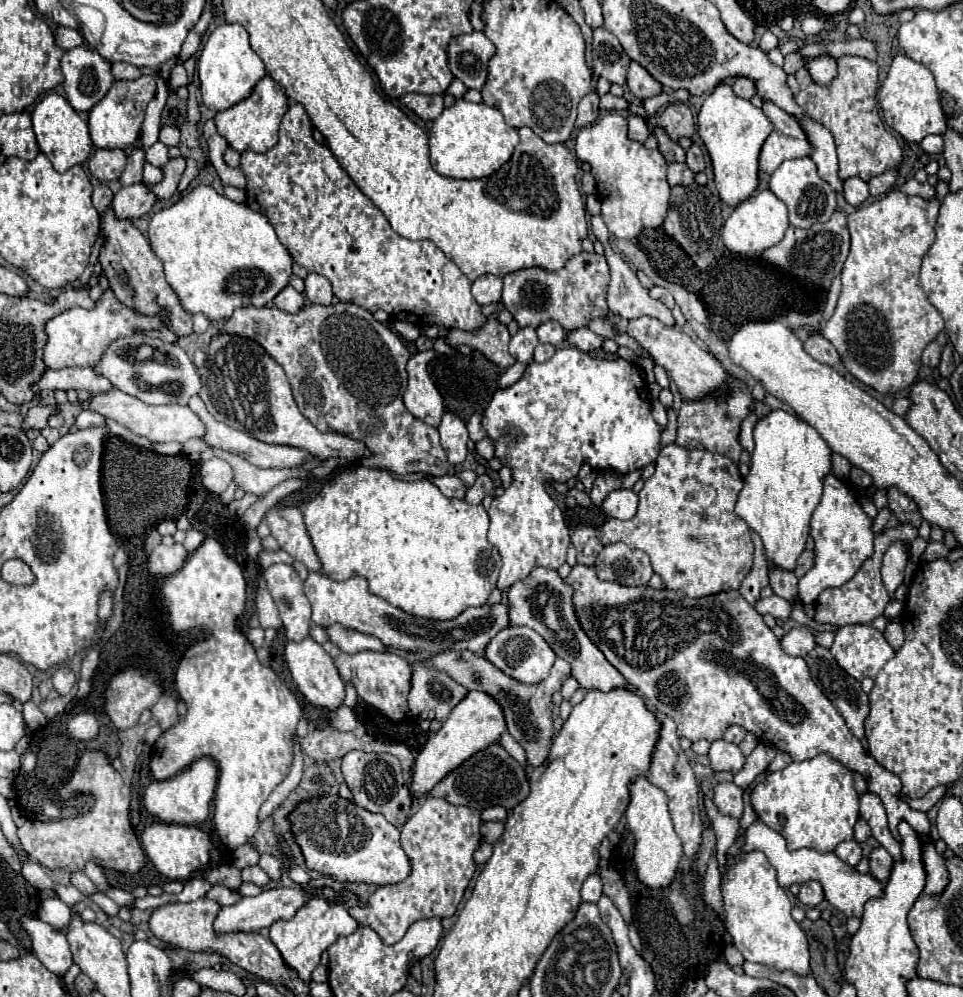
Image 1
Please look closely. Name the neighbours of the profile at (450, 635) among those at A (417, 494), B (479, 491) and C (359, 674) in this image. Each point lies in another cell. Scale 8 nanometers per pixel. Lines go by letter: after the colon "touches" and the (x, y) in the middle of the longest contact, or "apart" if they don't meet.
A: touches (396, 605)
B: apart
C: touches (395, 650)

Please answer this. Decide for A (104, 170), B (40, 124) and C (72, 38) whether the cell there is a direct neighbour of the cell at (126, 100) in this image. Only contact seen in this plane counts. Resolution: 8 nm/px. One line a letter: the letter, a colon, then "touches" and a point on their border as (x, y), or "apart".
A: touches (109, 149)
B: touches (88, 133)
C: apart

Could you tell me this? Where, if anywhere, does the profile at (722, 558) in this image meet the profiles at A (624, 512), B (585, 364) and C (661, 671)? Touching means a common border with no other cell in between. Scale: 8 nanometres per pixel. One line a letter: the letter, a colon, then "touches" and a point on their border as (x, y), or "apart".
A: touches (633, 516)
B: touches (658, 454)
C: touches (698, 597)

